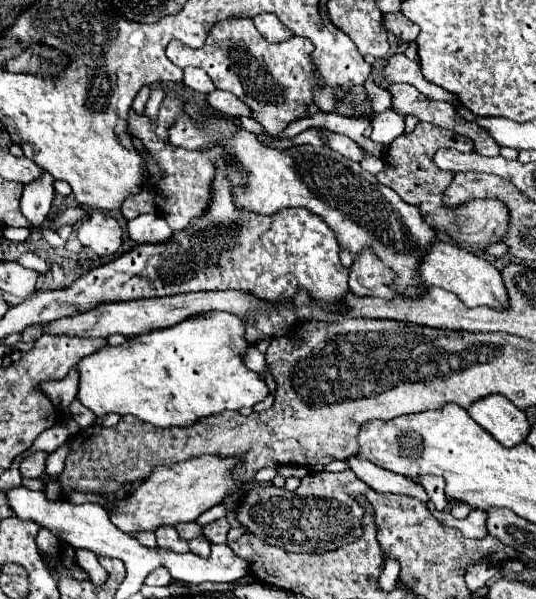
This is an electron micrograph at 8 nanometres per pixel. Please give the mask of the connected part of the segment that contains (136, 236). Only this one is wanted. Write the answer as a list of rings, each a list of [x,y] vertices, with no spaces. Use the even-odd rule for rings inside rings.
[[[148,213],[148,215],[138,215],[136,219],[128,221],[128,237],[134,243],[166,243],[172,239],[172,229],[168,227],[166,219],[162,219],[160,213]]]

